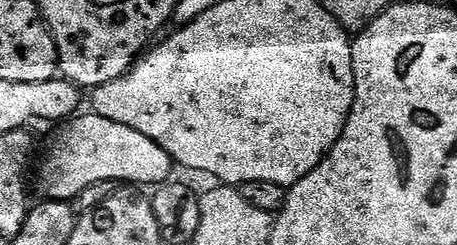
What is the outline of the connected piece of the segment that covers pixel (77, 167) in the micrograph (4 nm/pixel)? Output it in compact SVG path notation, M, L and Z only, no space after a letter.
M92 113L86 115L78 114L68 120L69 127L65 127L53 139L45 160L41 163L41 191L46 200L49 201L73 201L91 185L108 179L115 185L141 185L137 183L153 183L160 185L170 178L169 175L175 171L173 158L151 141L151 137L143 137L133 127L119 125L115 121L107 121L107 117L99 117Z

